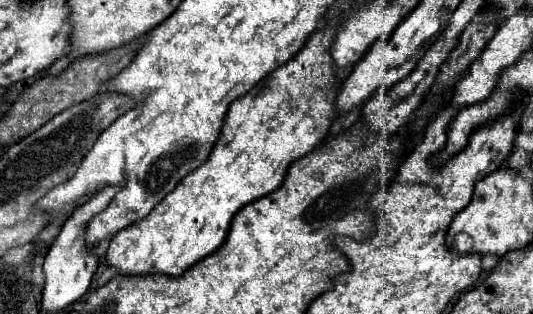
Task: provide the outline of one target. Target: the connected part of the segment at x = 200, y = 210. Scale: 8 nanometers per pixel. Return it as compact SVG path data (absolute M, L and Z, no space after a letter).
M332 25L324 27L322 31L314 31L294 59L272 71L254 89L250 89L246 95L242 95L230 105L224 125L220 129L220 137L214 143L210 157L196 171L188 173L176 185L176 189L170 191L144 219L136 221L134 225L122 229L112 237L110 247L106 251L106 261L110 267L114 267L124 277L154 273L178 277L194 263L220 249L220 245L228 237L234 215L248 203L276 191L282 185L288 167L296 159L310 153L326 137L328 127L332 123L332 97L336 97L336 89L340 87L340 81L334 77L332 57L328 51L332 39Z

